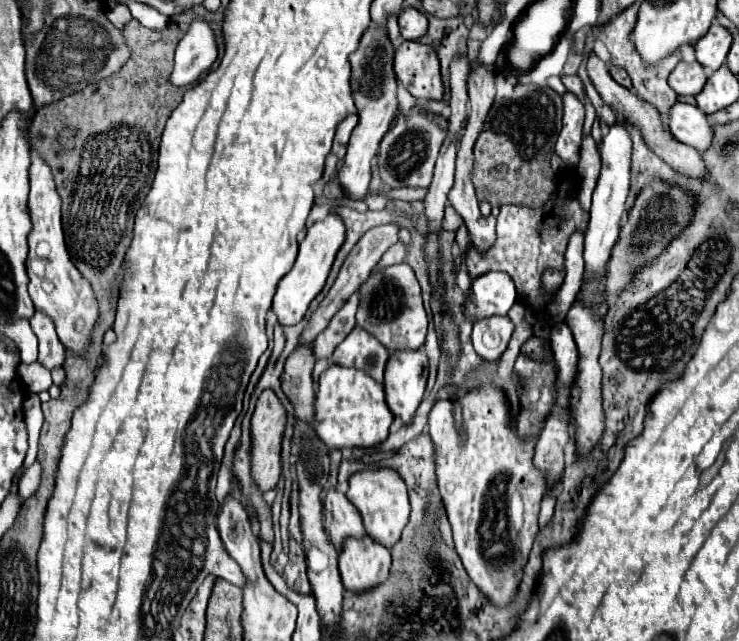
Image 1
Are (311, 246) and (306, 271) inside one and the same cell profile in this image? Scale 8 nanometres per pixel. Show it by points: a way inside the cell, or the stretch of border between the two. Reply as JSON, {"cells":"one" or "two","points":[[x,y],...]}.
{"cells":"one","points":[[306,258]]}

